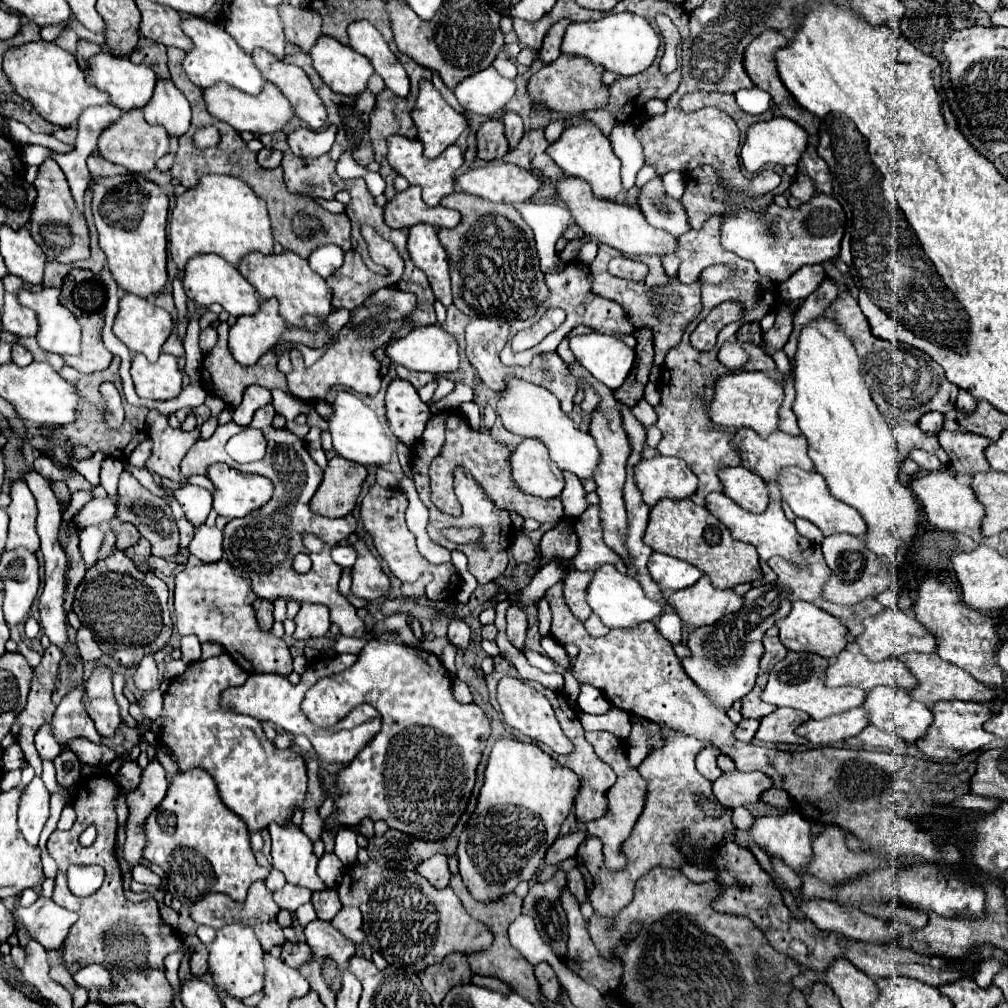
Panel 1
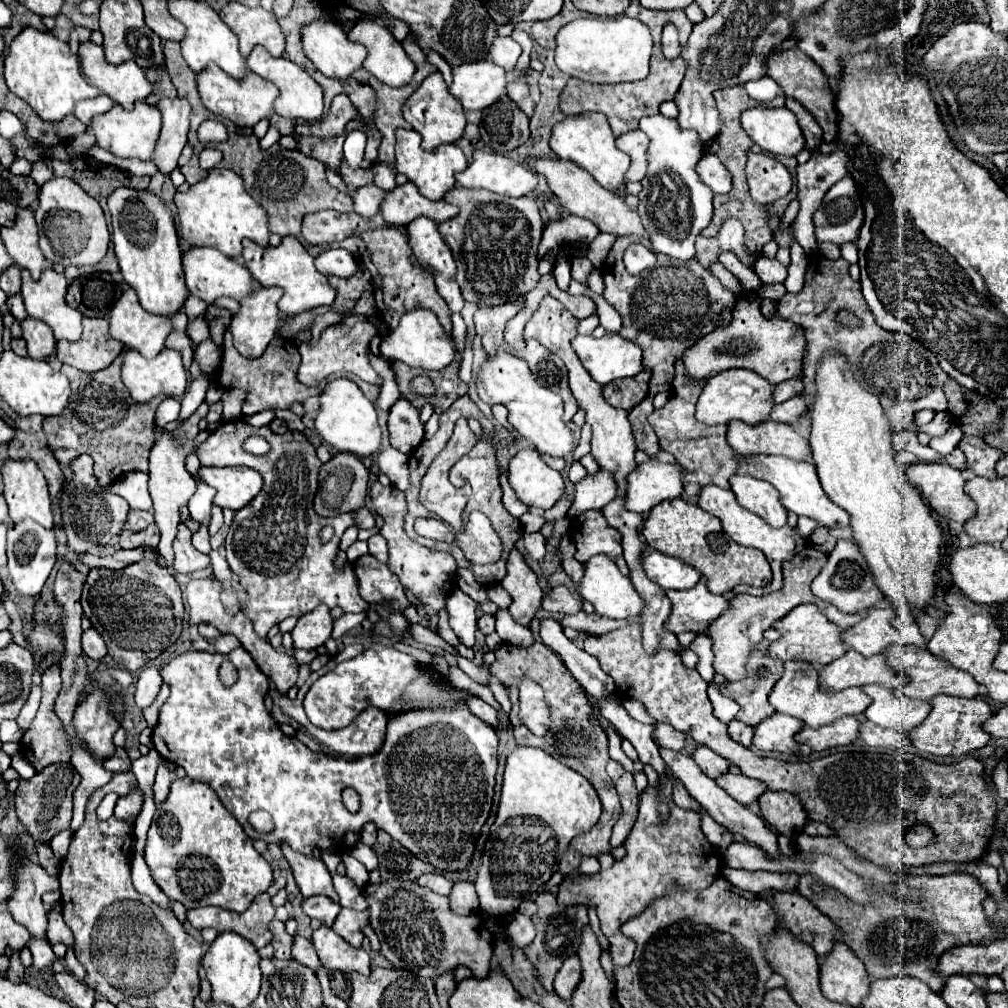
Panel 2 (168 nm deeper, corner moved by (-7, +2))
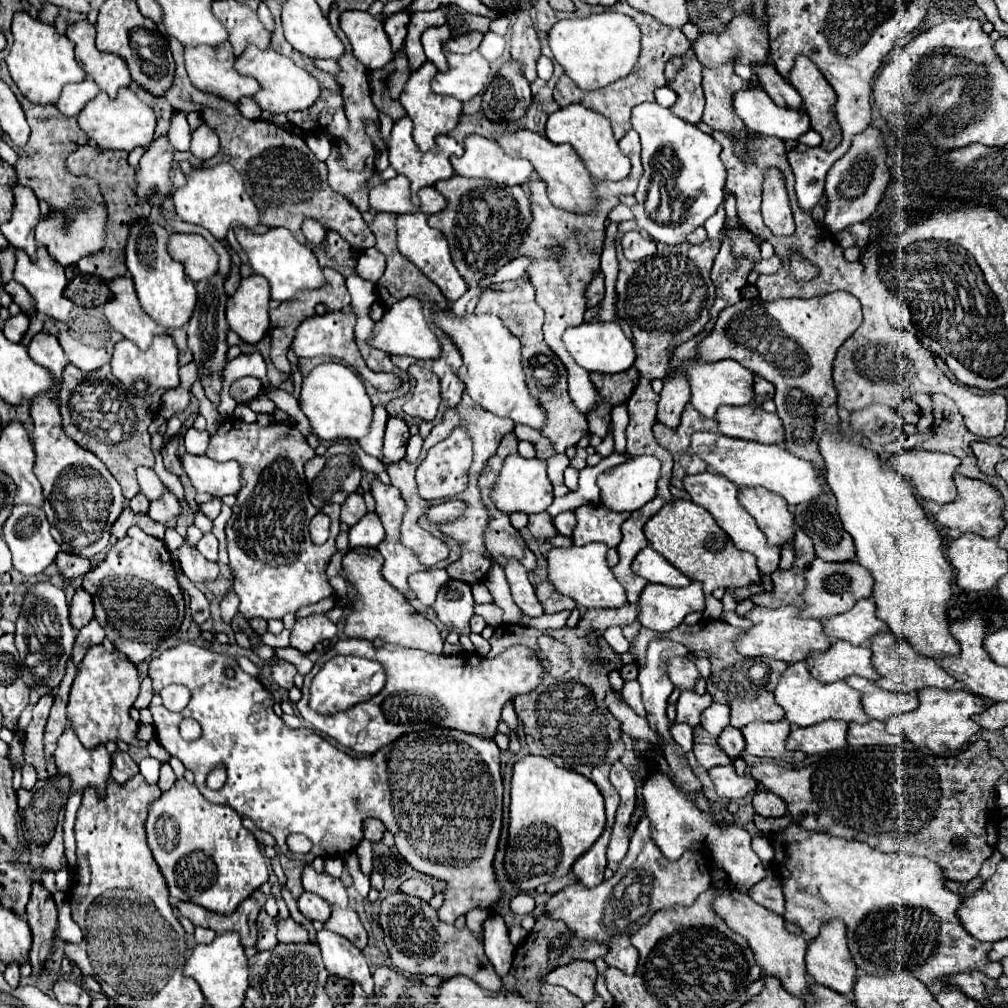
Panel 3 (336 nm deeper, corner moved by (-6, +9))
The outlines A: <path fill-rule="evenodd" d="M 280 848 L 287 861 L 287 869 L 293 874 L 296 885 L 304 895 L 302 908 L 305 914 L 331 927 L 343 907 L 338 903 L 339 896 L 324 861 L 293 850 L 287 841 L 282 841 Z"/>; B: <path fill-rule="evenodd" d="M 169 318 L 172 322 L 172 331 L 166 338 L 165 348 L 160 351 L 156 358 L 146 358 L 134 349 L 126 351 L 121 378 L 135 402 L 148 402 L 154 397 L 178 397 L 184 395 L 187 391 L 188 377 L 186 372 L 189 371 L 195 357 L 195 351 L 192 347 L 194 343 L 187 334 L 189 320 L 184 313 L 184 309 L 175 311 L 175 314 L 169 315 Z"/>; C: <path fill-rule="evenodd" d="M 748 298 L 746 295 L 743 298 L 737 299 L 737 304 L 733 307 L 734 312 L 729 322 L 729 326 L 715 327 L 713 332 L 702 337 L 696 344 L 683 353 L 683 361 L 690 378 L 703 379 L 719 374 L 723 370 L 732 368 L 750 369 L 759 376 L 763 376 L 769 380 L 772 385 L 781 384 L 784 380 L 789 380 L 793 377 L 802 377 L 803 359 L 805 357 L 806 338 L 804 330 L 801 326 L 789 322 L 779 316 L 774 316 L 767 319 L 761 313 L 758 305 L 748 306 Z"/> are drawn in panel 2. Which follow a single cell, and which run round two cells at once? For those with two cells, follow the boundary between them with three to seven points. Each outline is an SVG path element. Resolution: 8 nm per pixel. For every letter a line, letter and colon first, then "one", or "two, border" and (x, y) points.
A: two, border (304, 899), (310, 895), (323, 894), (337, 902)
B: two, border (165, 347), (175, 349), (180, 354), (182, 365), (187, 370)
C: one

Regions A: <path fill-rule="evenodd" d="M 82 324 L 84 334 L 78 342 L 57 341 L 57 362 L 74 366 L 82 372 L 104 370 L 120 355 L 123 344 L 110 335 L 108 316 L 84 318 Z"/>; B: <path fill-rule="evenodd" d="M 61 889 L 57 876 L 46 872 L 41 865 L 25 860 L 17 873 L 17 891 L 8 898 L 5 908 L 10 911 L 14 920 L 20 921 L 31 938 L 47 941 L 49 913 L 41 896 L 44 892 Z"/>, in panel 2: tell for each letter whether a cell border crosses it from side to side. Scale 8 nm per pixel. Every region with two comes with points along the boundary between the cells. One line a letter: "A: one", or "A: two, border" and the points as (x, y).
A: one
B: one

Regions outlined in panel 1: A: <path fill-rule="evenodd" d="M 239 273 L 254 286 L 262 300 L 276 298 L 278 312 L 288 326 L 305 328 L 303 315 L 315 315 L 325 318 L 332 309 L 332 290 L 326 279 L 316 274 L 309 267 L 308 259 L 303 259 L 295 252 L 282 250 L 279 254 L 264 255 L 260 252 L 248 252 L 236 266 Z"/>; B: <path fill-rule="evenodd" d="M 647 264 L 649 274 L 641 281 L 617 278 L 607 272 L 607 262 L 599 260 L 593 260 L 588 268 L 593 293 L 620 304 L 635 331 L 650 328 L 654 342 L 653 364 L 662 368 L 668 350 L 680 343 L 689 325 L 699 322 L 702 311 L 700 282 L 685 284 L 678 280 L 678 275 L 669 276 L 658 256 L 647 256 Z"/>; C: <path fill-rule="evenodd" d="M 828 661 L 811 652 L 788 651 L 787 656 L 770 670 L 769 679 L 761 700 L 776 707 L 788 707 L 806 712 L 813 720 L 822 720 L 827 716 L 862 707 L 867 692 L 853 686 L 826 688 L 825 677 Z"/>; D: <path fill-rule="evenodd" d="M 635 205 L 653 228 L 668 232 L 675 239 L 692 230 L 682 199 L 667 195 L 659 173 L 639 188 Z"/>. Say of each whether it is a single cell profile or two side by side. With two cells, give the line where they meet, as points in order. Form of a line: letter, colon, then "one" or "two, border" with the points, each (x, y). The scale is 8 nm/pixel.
A: one
B: one
C: one
D: one

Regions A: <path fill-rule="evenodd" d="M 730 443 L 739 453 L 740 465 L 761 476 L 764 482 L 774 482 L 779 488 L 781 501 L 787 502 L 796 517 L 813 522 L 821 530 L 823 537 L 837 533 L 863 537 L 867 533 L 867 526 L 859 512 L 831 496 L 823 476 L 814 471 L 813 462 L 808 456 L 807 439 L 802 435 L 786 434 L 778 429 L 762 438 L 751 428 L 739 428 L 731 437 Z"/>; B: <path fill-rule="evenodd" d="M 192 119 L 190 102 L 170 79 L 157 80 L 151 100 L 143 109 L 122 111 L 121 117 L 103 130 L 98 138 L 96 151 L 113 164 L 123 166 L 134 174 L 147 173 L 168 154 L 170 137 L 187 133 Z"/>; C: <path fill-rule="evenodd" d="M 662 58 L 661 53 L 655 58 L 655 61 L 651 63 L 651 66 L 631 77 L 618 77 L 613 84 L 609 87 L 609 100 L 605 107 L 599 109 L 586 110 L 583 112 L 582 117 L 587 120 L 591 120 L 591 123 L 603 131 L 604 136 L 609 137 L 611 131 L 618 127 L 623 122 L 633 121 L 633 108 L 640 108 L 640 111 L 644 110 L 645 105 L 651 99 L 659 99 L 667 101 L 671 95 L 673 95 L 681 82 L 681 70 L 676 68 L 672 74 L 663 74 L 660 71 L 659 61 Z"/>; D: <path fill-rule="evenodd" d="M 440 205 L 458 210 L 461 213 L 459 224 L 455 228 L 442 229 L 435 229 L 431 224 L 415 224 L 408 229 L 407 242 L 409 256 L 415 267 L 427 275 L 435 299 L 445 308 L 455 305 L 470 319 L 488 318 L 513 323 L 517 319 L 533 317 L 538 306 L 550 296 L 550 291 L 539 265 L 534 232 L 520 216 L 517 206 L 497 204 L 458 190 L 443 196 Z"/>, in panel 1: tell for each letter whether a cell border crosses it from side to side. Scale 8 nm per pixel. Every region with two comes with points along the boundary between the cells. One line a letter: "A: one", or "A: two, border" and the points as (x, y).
A: two, border (813, 471), (796, 466), (784, 467), (774, 481)
B: two, border (142, 109), (143, 117), (148, 121), (162, 125), (169, 137)
C: one
D: two, border (438, 229), (438, 240), (447, 256), (453, 303)

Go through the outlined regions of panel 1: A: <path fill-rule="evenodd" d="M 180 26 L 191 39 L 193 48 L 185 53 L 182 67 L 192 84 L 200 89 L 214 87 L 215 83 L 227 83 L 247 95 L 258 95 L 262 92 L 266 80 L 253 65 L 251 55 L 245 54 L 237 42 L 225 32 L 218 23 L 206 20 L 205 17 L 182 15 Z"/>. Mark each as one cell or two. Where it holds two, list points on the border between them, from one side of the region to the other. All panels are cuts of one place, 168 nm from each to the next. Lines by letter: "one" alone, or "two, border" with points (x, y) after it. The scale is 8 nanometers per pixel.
A: one

